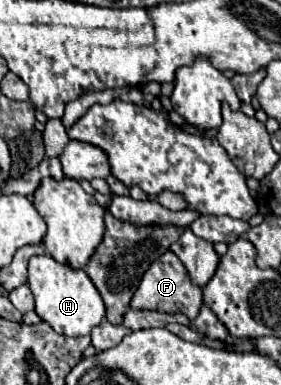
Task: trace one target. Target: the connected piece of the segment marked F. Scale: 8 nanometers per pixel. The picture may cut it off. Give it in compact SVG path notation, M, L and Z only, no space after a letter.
M166 251L158 261L150 265L150 269L144 273L130 307L132 309L154 309L154 311L164 311L164 313L184 313L190 321L198 315L198 309L202 305L202 289L192 285L186 273L186 267L180 263L180 259L172 253Z

